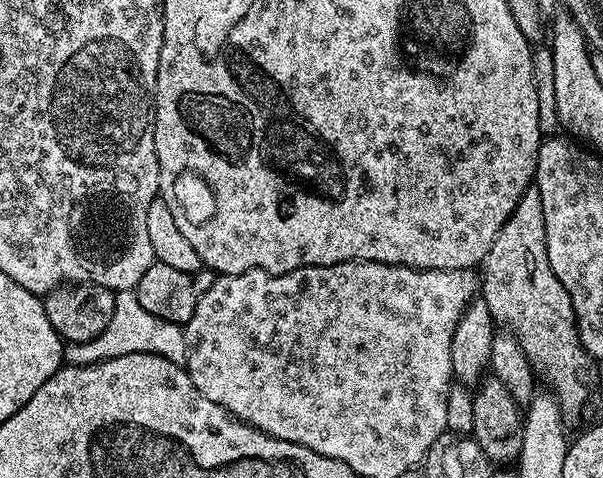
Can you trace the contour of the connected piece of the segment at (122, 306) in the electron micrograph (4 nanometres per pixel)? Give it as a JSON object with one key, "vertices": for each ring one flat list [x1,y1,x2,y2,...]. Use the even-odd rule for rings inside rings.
{"vertices":[[121,290,116,296,114,316,110,319,110,324,106,324,104,331,94,336,94,340,67,343,64,347,64,362,70,366,85,366,95,362,105,362,114,356,130,356,130,352,150,352,181,364,188,361,184,326,178,322,162,320,151,312,146,312,146,308,138,304,138,296,133,291]]}

